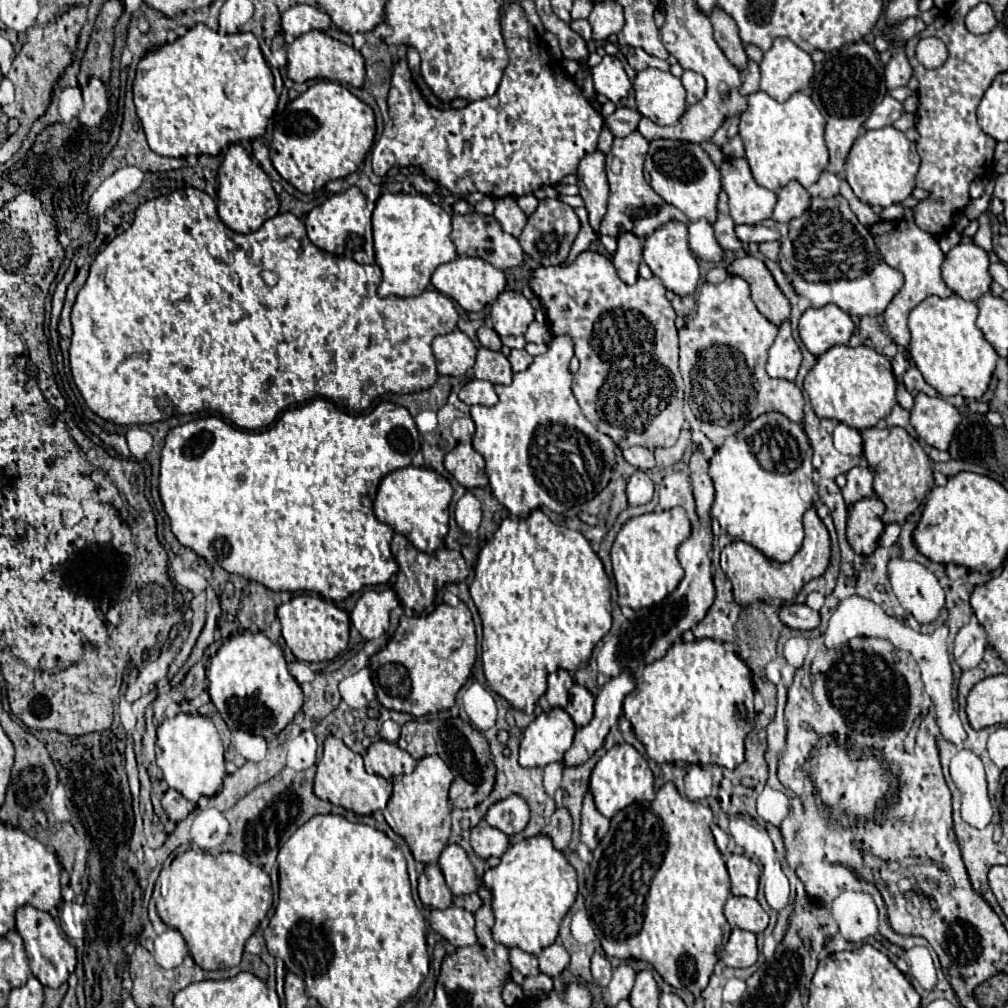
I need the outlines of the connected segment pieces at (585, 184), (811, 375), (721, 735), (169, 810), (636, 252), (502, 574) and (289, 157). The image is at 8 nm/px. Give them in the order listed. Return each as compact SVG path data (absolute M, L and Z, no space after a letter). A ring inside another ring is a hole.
M594 151L582 159L578 165L578 189L580 197L586 203L590 225L594 231L598 231L598 221L602 221L606 213L606 201L608 201L608 177L606 177L606 153Z
M836 345L822 353L804 379L804 389L818 417L836 419L858 431L874 427L896 405L896 383L890 361L878 351L858 345Z
M714 639L694 643L678 641L662 659L644 667L634 691L624 699L624 713L636 737L644 743L646 753L656 763L716 763L734 769L744 761L744 737L754 729L756 713L752 701L750 671L736 653L726 651L724 645Z
M168 789L164 793L162 807L164 807L164 813L168 815L168 819L174 821L174 823L186 819L190 815L190 811L194 811L194 803L190 803L188 799L184 799L182 793L178 793L176 789Z
M622 231L618 235L618 249L612 255L612 261L622 281L632 285L638 279L638 265L642 261L642 239L634 233Z
M534 511L530 517L526 519L520 519L520 521L514 521L514 519L504 519L498 527L498 531L492 535L492 539L480 549L480 555L478 555L478 561L476 561L476 577L470 585L470 595L474 599L474 605L478 607L478 613L480 613L480 619L482 619L482 627L484 627L484 639L482 639L482 663L484 663L484 675L486 675L486 681L490 685L490 689L494 693L498 693L500 697L504 697L514 709L518 711L524 711L526 715L532 715L536 705L538 705L538 699L546 693L546 677L548 677L548 671L550 673L557 671L558 669L566 669L569 672L575 672L578 667L584 667L588 665L588 659L592 655L592 649L594 645L610 631L610 625L612 625L612 617L610 617L610 579L602 567L602 561L598 559L598 555L592 551L588 539L578 533L578 531L572 531L568 527L562 527L562 525L556 525L552 523L542 511Z
M318 81L306 93L290 101L274 123L274 169L298 191L314 193L328 181L346 177L358 169L374 143L374 113L336 81Z

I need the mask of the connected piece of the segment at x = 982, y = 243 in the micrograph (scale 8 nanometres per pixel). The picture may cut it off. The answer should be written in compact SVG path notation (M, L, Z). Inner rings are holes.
M980 215L978 223L980 223L980 227L978 227L976 235L972 237L972 241L974 241L978 247L982 247L982 249L986 249L986 251L992 251L992 231L990 231L988 217L986 217L986 215Z

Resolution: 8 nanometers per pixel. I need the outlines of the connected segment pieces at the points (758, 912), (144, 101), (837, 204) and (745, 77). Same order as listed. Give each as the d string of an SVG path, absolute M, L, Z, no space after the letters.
M730 895L724 905L724 915L730 927L740 927L752 933L762 933L768 925L768 913L760 907L756 899Z
M202 23L188 29L188 33L178 37L174 43L164 43L148 49L138 63L132 93L148 145L154 153L164 157L216 157L230 143L262 137L278 105L274 77L260 51L258 39L252 33L222 35Z
M842 195L830 197L830 199L816 197L816 199L812 199L810 209L802 217L790 221L788 239L782 241L780 267L788 275L796 293L810 299L812 307L822 307L826 303L834 303L842 311L846 311L850 315L858 315L858 317L882 315L886 311L886 307L890 305L890 301L894 299L894 295L904 285L902 273L898 273L898 269L894 269L882 261L882 255L880 255L878 247L874 245L870 231L856 219L856 215L848 207L848 201Z
M748 61L746 69L742 71L742 85L740 85L740 93L746 97L750 93L756 93L760 87L760 69L756 61Z

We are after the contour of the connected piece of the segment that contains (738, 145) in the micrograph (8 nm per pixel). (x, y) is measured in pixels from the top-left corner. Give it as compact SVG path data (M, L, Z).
M736 135L736 137L732 137L730 141L726 141L726 143L722 145L722 153L724 153L726 157L744 157L742 139Z

